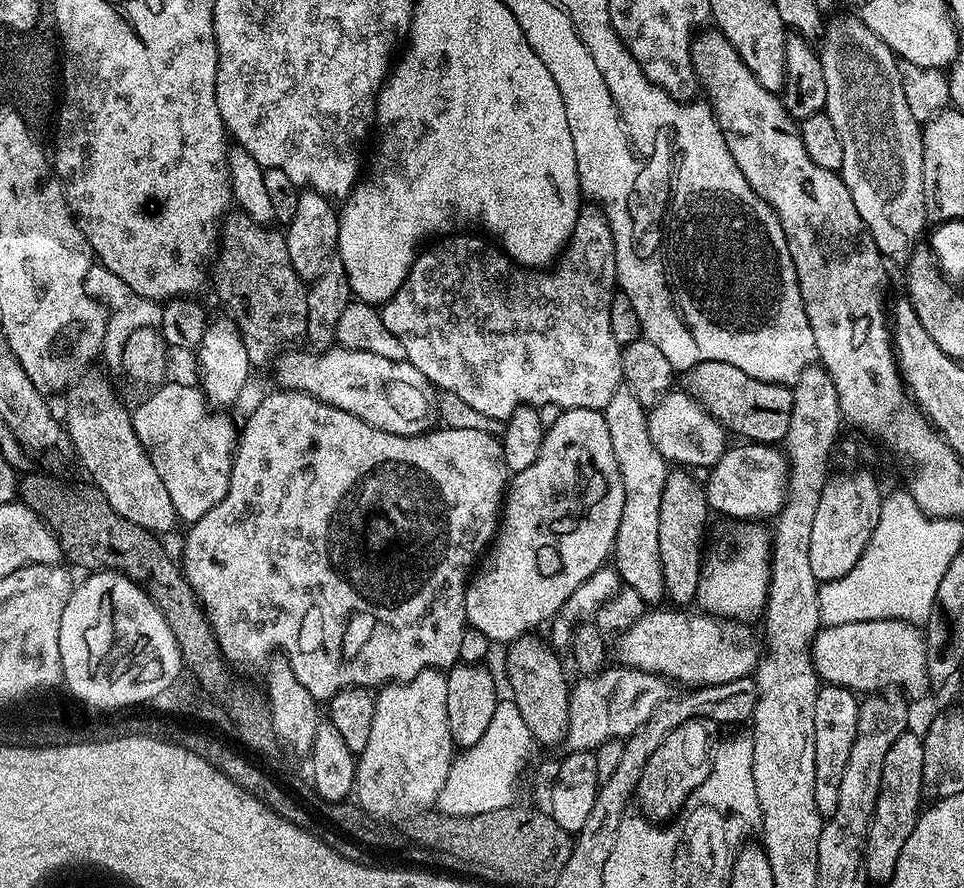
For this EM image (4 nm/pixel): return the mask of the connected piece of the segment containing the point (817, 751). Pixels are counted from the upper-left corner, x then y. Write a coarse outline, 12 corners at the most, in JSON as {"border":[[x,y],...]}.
{"border":[[852,689],[814,702],[814,806],[838,810],[859,713]]}

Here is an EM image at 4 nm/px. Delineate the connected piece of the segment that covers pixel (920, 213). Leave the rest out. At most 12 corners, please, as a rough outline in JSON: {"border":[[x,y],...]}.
{"border":[[859,16],[818,44],[839,174],[888,262],[929,223],[922,124]]}

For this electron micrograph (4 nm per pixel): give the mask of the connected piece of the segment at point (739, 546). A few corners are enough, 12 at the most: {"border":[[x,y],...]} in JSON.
{"border":[[733,523],[707,553],[695,599],[728,622],[763,617],[772,537]]}

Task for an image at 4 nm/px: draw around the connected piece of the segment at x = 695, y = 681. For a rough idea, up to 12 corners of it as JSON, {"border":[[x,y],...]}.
{"border":[[645,611],[619,663],[692,688],[752,676],[735,627]]}

